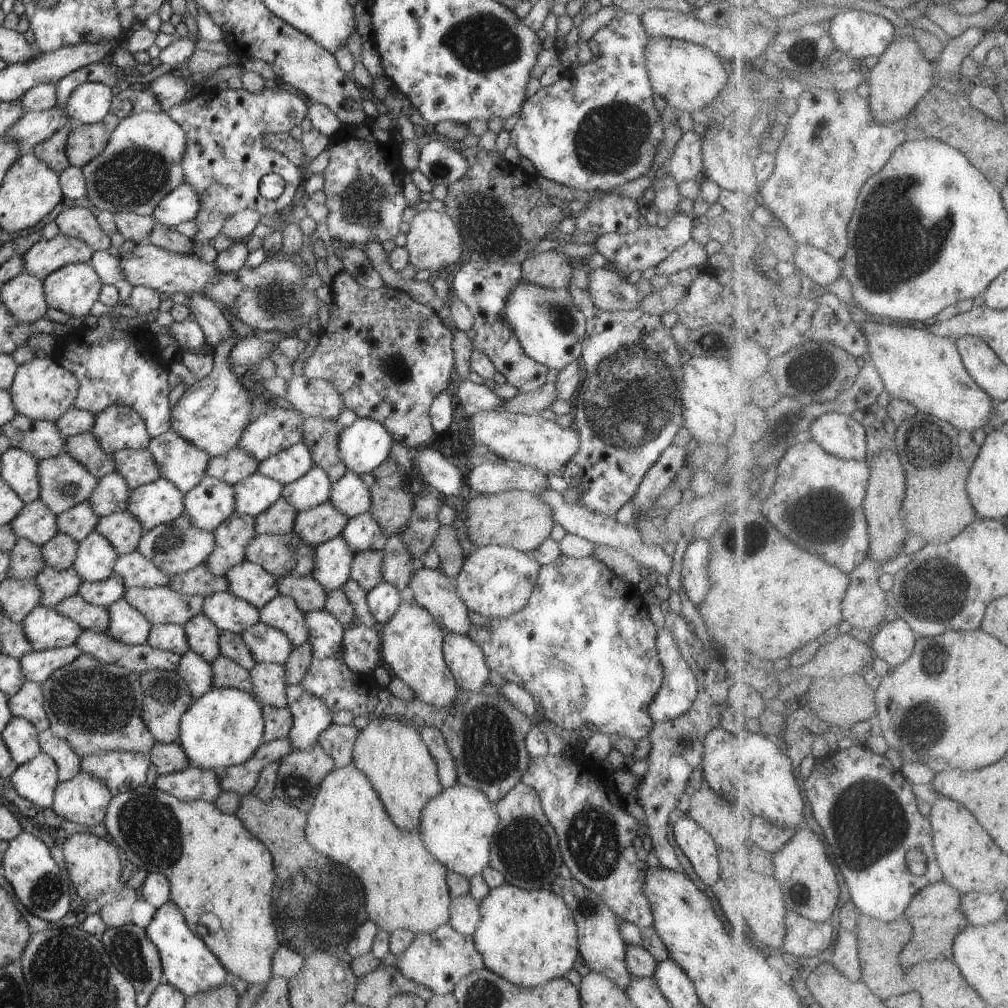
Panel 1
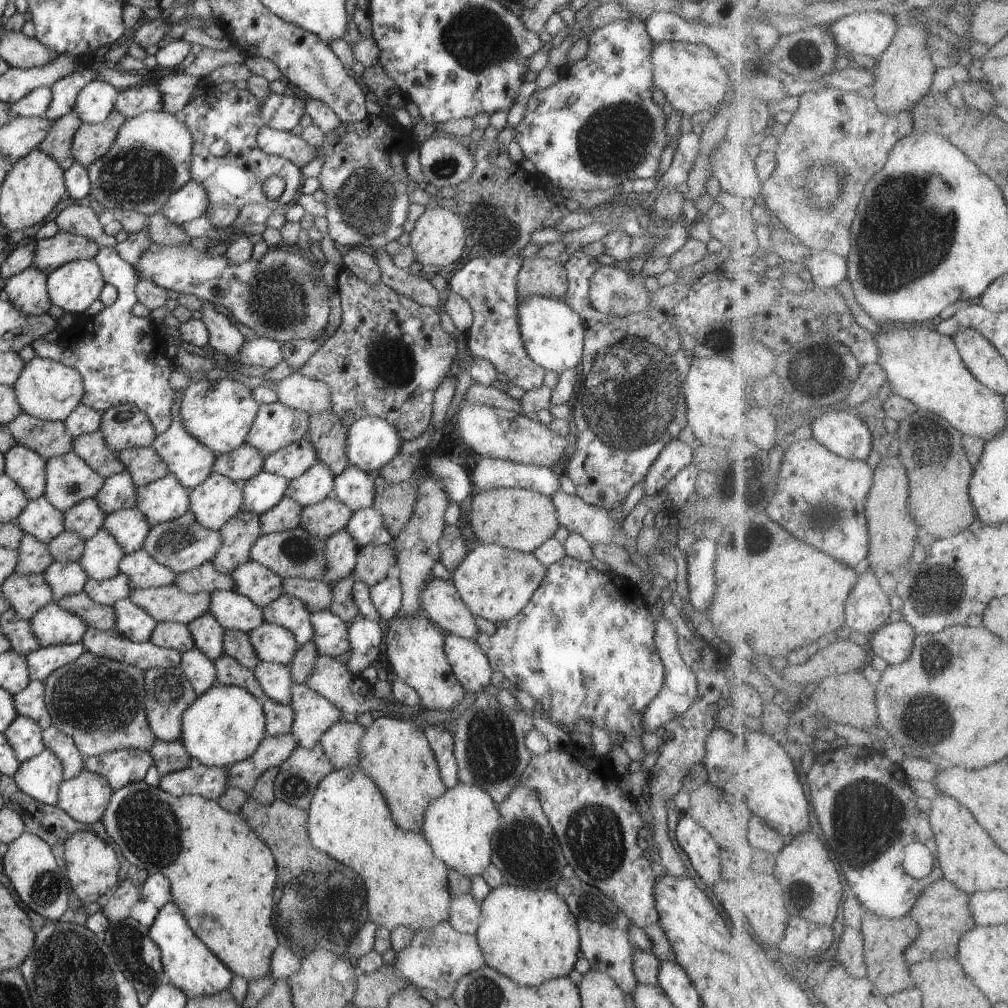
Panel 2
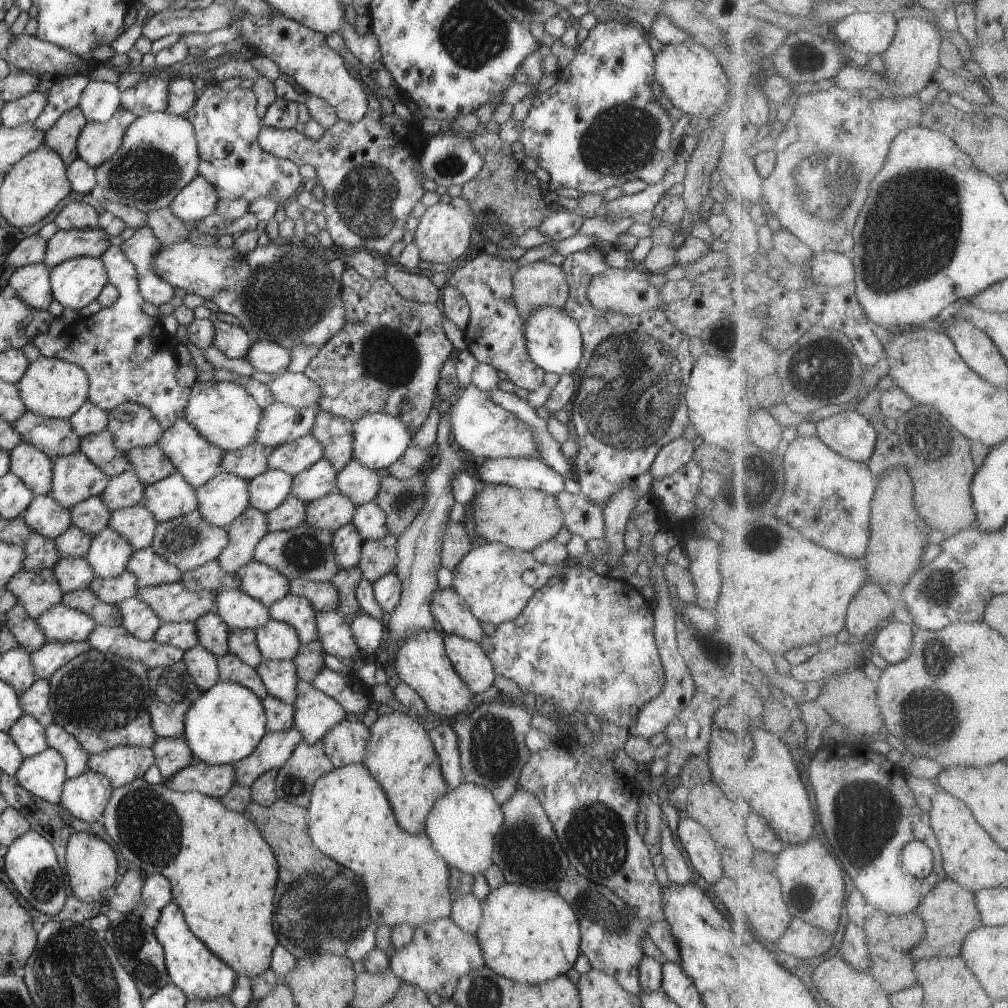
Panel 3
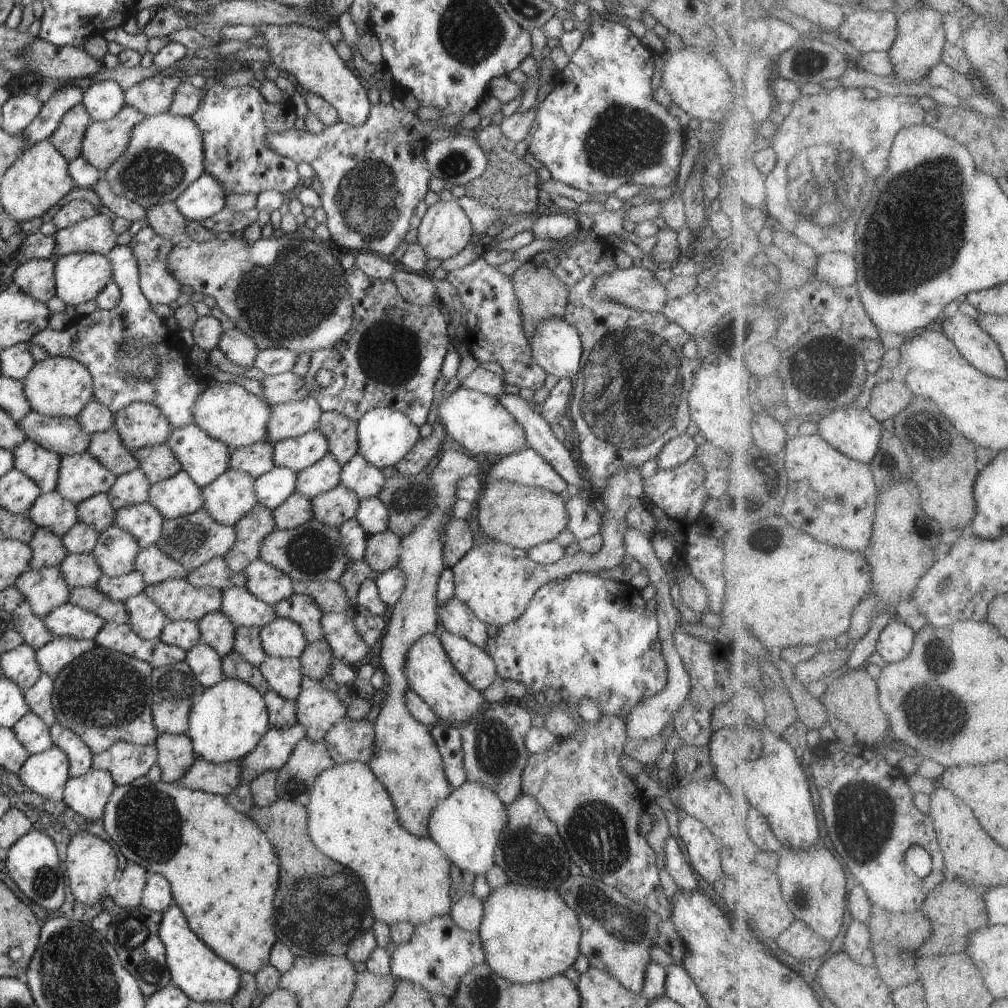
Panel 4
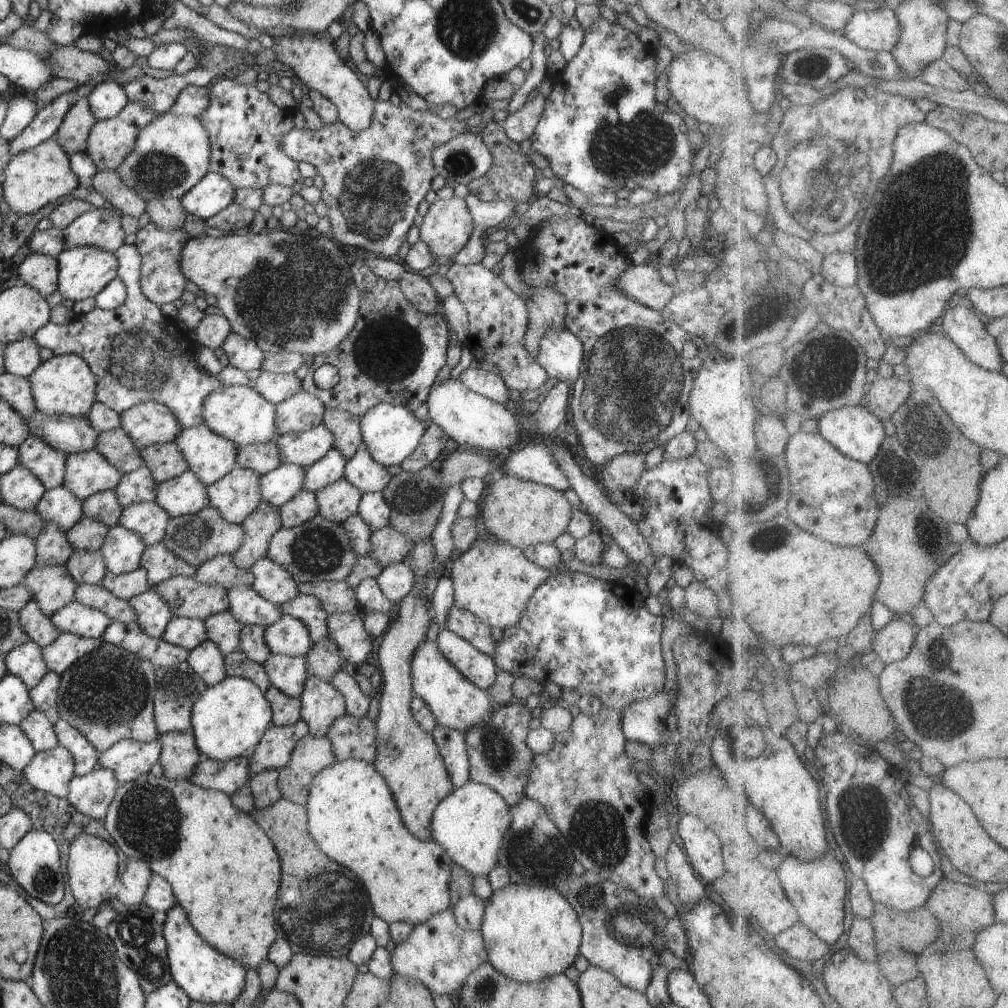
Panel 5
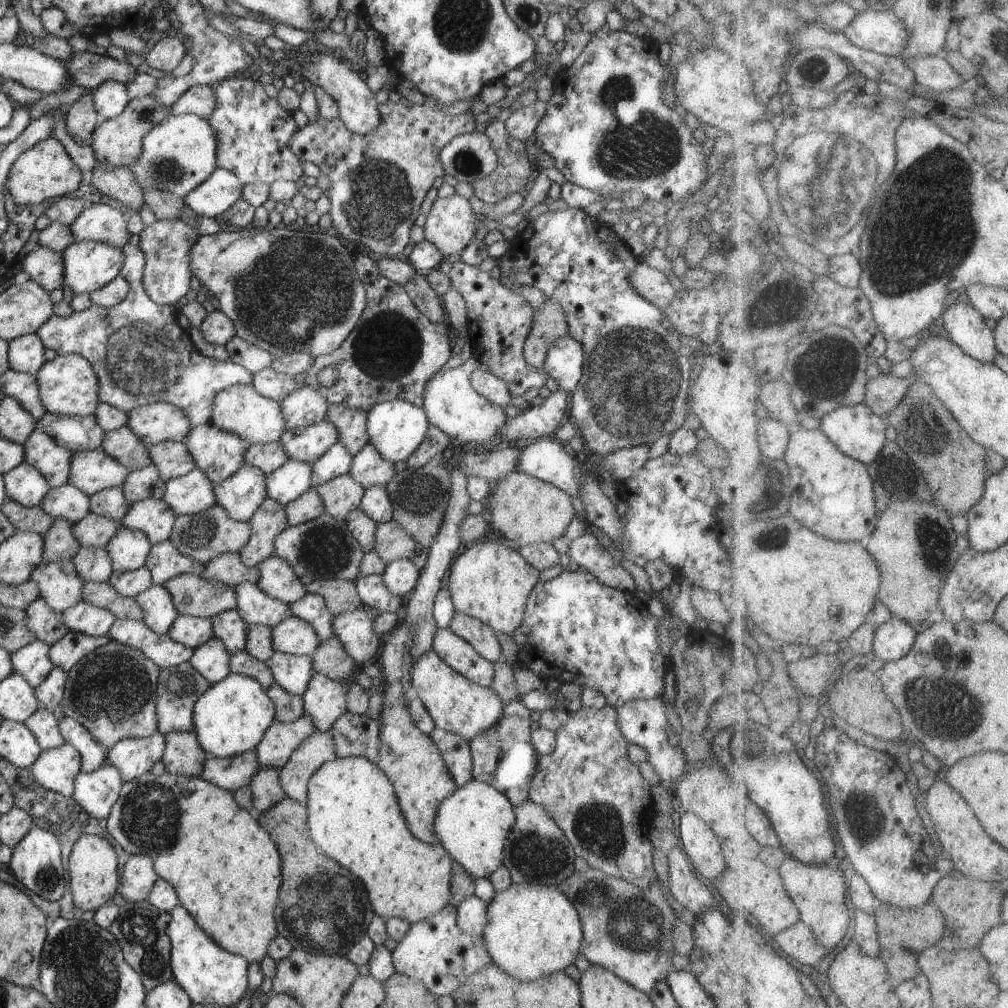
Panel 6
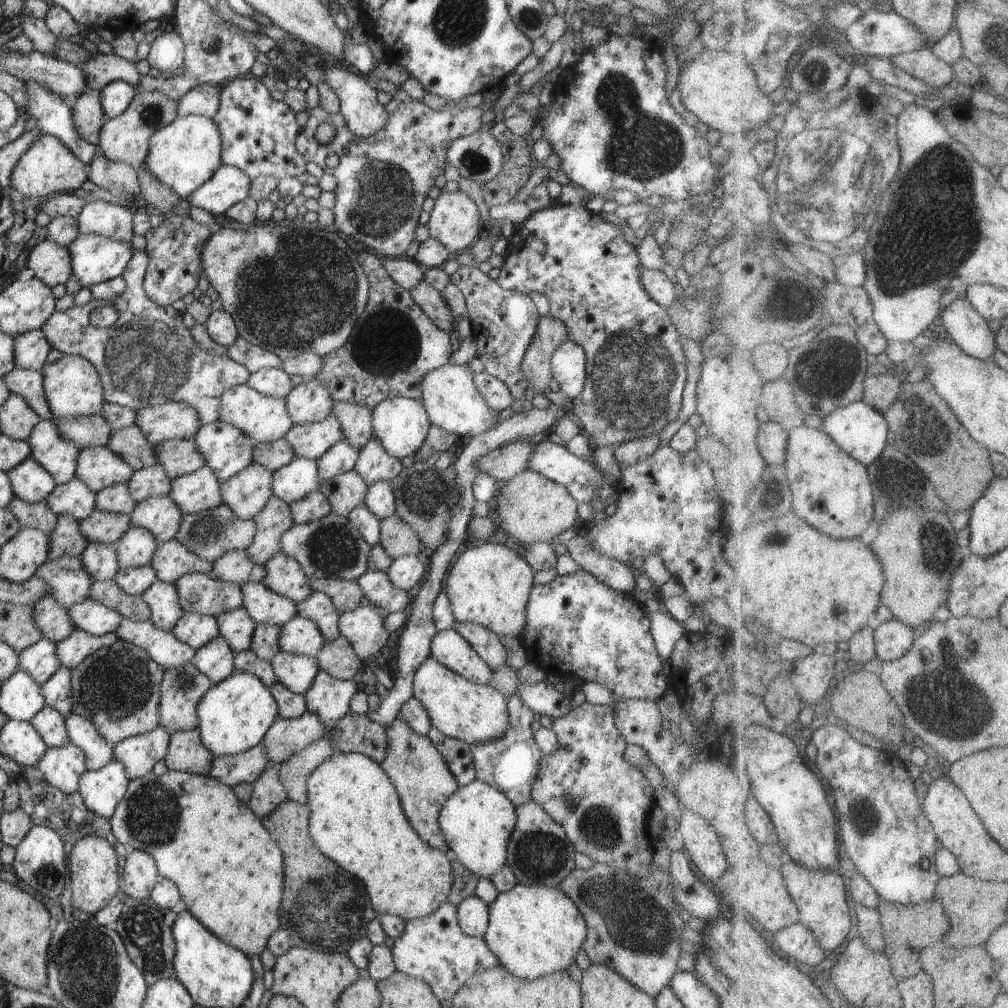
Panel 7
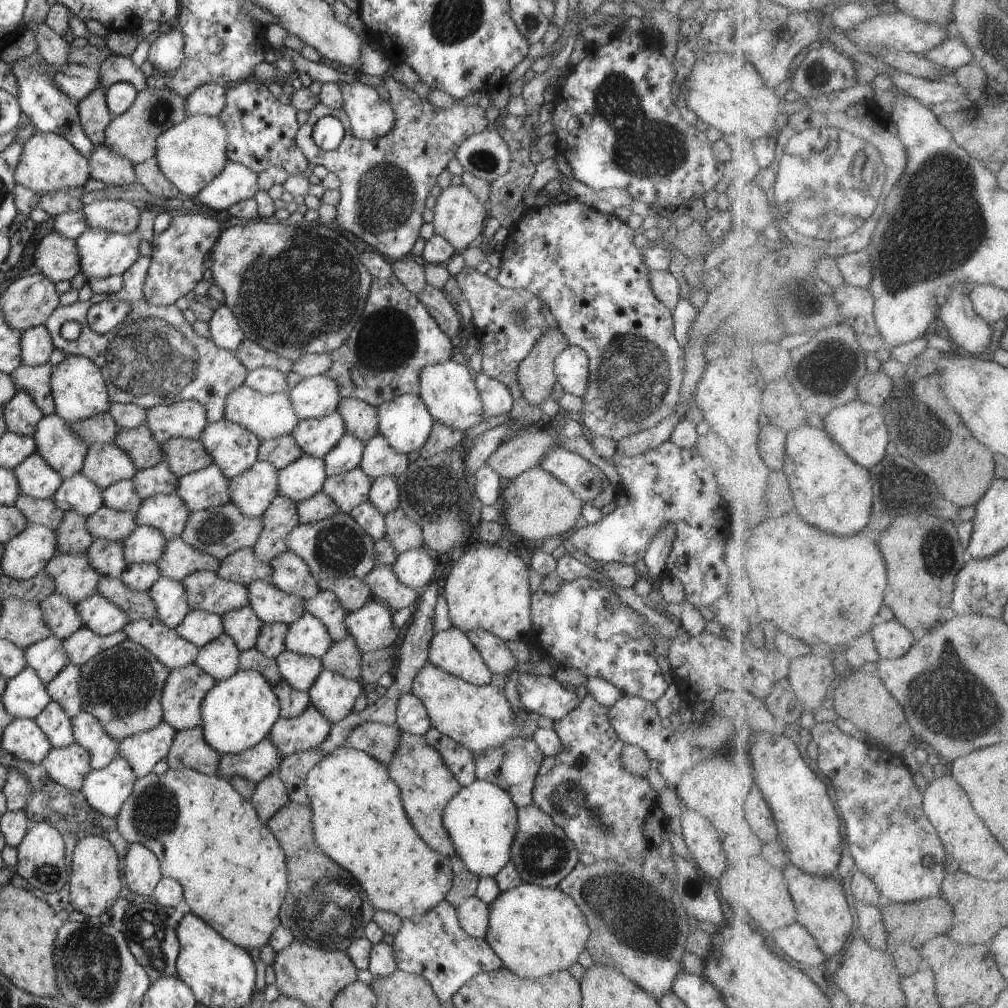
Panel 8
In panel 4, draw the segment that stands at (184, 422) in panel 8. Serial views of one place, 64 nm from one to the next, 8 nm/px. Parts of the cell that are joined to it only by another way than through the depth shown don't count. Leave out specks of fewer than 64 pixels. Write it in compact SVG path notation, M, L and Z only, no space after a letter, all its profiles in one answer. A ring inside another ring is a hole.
M132 403L114 413L114 429L128 450L162 445L174 432L174 426L166 420L158 406Z

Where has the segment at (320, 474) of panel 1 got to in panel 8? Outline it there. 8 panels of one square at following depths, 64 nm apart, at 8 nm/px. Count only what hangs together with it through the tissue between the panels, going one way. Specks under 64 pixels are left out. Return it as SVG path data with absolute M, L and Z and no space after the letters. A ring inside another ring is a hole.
M346 433L322 458L327 476L350 472L359 466L365 444Z

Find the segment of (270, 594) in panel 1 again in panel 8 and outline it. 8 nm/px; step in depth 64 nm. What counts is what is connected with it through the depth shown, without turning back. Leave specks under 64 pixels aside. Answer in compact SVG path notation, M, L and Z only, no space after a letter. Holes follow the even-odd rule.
M286 550L268 564L273 571L266 581L282 592L307 601L321 591L318 580L297 554Z

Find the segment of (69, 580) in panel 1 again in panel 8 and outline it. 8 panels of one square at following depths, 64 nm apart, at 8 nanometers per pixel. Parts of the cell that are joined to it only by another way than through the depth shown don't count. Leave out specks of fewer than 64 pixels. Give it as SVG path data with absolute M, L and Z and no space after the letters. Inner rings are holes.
M94 539L86 554L91 567L101 576L118 579L125 571L127 562L123 555L122 542Z

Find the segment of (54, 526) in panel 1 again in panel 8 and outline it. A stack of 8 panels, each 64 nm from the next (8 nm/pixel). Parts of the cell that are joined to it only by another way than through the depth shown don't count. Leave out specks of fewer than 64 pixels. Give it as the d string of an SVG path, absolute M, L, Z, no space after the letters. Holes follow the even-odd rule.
M82 473L64 479L53 492L53 503L64 512L74 511L82 516L93 515L102 505L102 491Z

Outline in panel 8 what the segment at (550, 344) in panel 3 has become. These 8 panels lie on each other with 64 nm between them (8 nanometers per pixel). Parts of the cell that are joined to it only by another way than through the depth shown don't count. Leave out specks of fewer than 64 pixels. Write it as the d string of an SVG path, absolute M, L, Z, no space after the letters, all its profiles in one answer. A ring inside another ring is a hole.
M568 345L555 360L554 372L565 393L581 397L589 385L588 355L576 345Z

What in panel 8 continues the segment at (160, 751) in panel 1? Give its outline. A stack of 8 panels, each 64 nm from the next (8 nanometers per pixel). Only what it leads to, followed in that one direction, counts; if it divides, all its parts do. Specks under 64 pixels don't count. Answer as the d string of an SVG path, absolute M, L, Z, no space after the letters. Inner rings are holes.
M200 726L177 731L166 762L170 769L189 768L205 775L216 775L221 755L205 741Z

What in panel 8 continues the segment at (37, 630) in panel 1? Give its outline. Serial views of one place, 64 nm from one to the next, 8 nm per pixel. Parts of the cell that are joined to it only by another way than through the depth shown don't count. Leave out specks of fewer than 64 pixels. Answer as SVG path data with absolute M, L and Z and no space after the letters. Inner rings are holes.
M98 593L75 604L75 611L80 615L82 627L100 636L122 631L130 622L129 616L119 606Z

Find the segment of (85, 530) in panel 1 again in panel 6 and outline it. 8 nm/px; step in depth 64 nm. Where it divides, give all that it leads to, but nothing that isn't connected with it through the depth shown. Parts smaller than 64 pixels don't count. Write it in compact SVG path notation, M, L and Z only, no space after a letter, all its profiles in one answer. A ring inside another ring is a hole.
M118 487L105 490L90 496L90 511L98 516L106 516L110 520L122 520L130 510L130 502L126 500L125 492Z

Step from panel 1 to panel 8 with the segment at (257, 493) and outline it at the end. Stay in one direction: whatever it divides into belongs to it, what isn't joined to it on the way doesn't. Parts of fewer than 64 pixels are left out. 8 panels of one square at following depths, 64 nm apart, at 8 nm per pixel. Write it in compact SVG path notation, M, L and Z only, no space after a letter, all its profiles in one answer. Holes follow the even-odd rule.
M302 454L300 458L279 470L277 494L297 503L319 493L327 478L321 458Z

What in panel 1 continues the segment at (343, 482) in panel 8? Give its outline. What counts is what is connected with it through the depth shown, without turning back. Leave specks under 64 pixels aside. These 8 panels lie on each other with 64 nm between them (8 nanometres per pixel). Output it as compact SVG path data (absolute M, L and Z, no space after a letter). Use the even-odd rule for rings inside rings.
M328 500L315 508L298 513L294 520L293 532L306 546L314 548L341 536L348 520L346 512L332 506L332 502Z

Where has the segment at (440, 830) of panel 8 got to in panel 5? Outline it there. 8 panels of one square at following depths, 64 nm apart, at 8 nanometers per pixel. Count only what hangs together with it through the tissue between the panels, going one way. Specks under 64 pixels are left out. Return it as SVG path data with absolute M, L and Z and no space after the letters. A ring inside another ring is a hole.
M428 538L416 540L413 544L408 554L410 557L406 562L410 564L410 568L414 568L414 574L416 574L414 586L408 595L396 605L398 618L392 619L392 624L384 632L382 642L378 646L378 654L376 654L384 684L382 684L380 694L380 714L375 722L376 741L378 742L377 758L372 764L380 772L380 776L386 780L388 788L392 790L396 807L408 832L415 838L432 842L430 823L434 810L445 797L453 792L455 787L448 777L434 738L420 728L410 709L410 702L415 697L411 684L412 658L414 658L414 652L426 639L430 622L433 620L432 602L424 598L422 590L424 590L426 574L432 568L432 562L436 558L436 554L432 552L434 546Z

